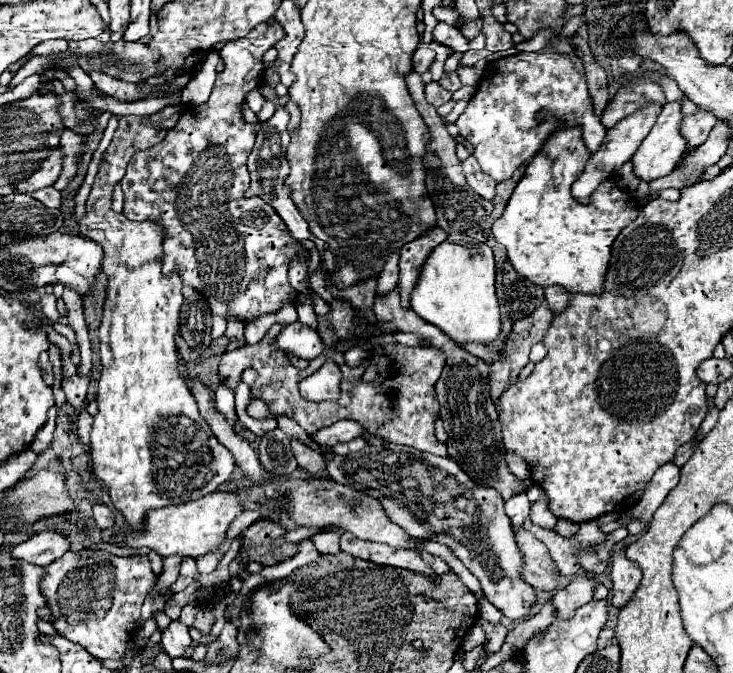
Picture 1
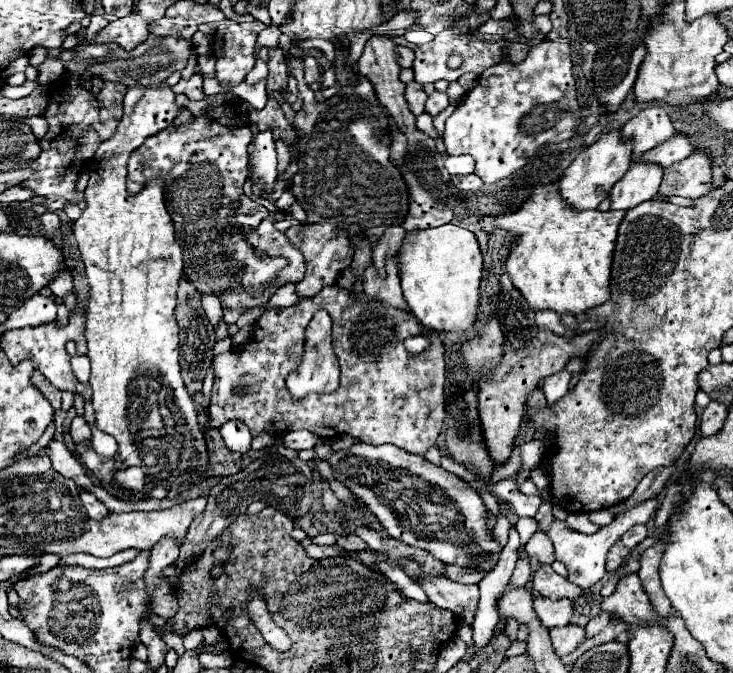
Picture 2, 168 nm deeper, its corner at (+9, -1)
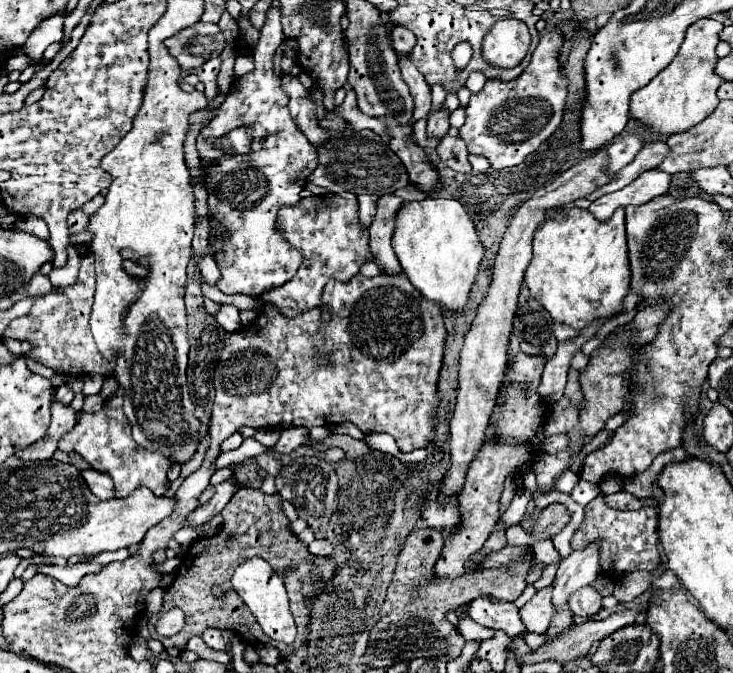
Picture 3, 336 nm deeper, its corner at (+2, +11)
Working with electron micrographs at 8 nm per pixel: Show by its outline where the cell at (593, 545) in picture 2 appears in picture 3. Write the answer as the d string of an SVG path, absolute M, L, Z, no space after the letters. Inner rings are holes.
M589 542L581 550L573 550L567 558L561 560L553 582L553 604L557 606L557 614L551 620L547 636L559 636L559 632L573 624L573 614L567 608L567 596L579 590L579 586L591 584L599 576L599 542Z

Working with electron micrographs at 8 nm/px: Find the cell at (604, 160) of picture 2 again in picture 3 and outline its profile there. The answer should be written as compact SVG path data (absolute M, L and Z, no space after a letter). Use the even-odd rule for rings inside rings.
M605 148L597 150L595 154L583 158L563 174L559 174L551 184L537 190L531 200L527 200L517 214L513 216L503 240L501 248L495 256L493 266L493 280L487 296L483 298L477 316L465 336L463 350L461 350L461 362L459 362L459 394L457 404L451 418L451 466L443 476L443 490L447 494L459 494L463 488L465 472L469 468L469 462L475 458L475 452L481 448L485 440L485 432L489 426L489 418L493 414L493 406L497 402L497 392L503 382L503 374L507 370L507 350L509 350L509 338L513 328L513 318L517 310L517 296L519 296L519 284L523 280L523 272L527 264L531 262L531 240L535 228L543 222L543 216L547 216L551 210L569 206L571 202L579 198L587 198L597 188L609 184L615 174L607 170L609 154Z

